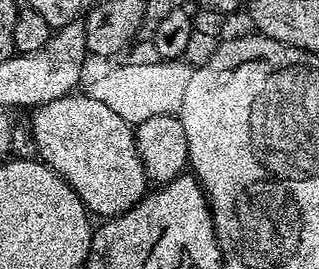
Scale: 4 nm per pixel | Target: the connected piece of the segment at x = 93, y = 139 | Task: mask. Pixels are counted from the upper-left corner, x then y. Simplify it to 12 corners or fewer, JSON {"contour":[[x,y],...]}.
{"contour":[[90,93],[30,112],[34,154],[92,216],[149,180],[135,132]]}

